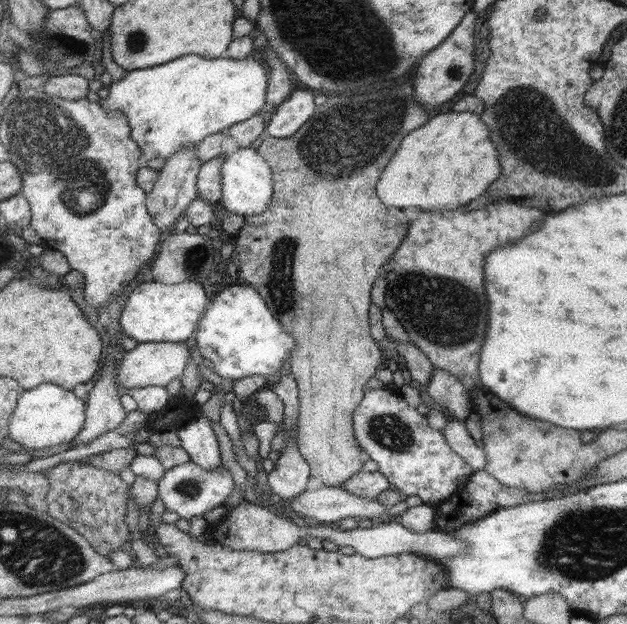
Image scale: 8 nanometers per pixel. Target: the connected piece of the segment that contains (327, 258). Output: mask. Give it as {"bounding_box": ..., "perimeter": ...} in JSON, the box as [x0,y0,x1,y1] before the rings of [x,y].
{"bounding_box":[234,83,428,486],"perimeter":[[[396,83],[392,87],[382,87],[372,93],[364,95],[354,95],[354,97],[328,97],[325,102],[314,110],[314,117],[310,117],[293,133],[292,136],[284,139],[266,137],[259,145],[258,152],[265,161],[268,162],[273,178],[273,197],[269,207],[258,215],[244,216],[243,226],[234,237],[236,255],[240,258],[237,263],[237,271],[246,284],[252,286],[256,293],[264,300],[270,312],[278,317],[283,329],[295,339],[295,351],[293,359],[290,360],[292,378],[297,386],[298,399],[298,419],[296,447],[300,455],[309,465],[309,475],[319,477],[325,486],[338,486],[346,482],[356,472],[361,471],[362,464],[369,459],[369,456],[356,447],[357,441],[354,439],[353,414],[362,402],[365,393],[366,382],[374,378],[376,369],[380,365],[380,348],[376,345],[371,333],[371,325],[368,325],[368,305],[370,305],[370,289],[374,285],[374,279],[383,273],[389,257],[401,245],[408,232],[409,222],[404,217],[402,210],[396,207],[384,205],[376,194],[376,183],[384,172],[385,165],[389,163],[390,155],[395,152],[398,143],[406,133],[410,133],[416,127],[422,127],[428,121],[428,111],[418,105],[412,97],[413,89],[404,83]]]}

